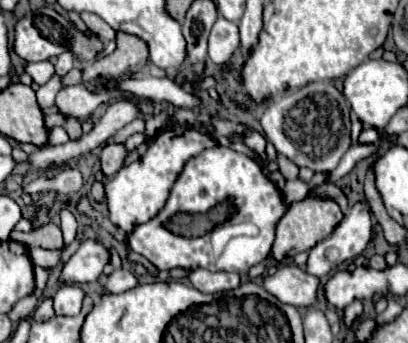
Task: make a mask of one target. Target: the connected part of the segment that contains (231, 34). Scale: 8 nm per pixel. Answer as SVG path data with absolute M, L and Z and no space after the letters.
M218 17L218 21L212 27L210 39L208 39L208 55L214 63L224 65L230 61L234 51L240 47L240 37L238 37L238 25Z

